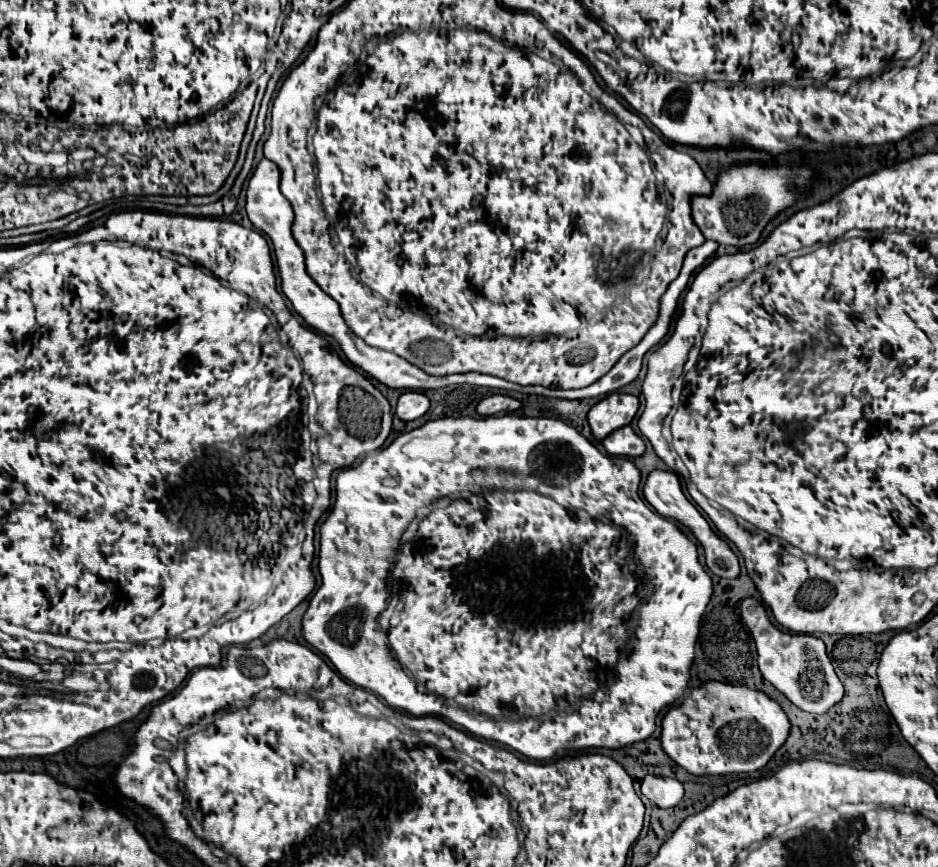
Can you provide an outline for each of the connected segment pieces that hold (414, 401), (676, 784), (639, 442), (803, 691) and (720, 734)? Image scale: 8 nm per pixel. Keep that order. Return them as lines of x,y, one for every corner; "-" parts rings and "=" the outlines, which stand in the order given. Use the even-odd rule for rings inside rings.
405,392
399,396
395,416
409,422
421,418
429,410
429,398
423,392
=
645,776
641,782
641,792
659,808
673,808
683,798
683,784
675,778
665,776
=
631,426
619,428
613,434
609,434
603,440
603,446
605,446
605,450
609,454
613,454
613,456
625,456
625,458
635,458
635,456
641,456
645,452
643,438
637,436
=
745,598
741,604
741,618
753,634
757,646
757,664
767,682
771,682
781,694
785,694
793,704
797,704
805,712
825,714
831,706
835,706
845,688
835,674
835,668
827,656
825,644
821,638
813,634
793,634
775,628
767,616
765,606
757,598
=
707,682
663,716
661,744
681,768
695,776
739,774
763,768
787,740
789,728
791,724
781,706
763,692

